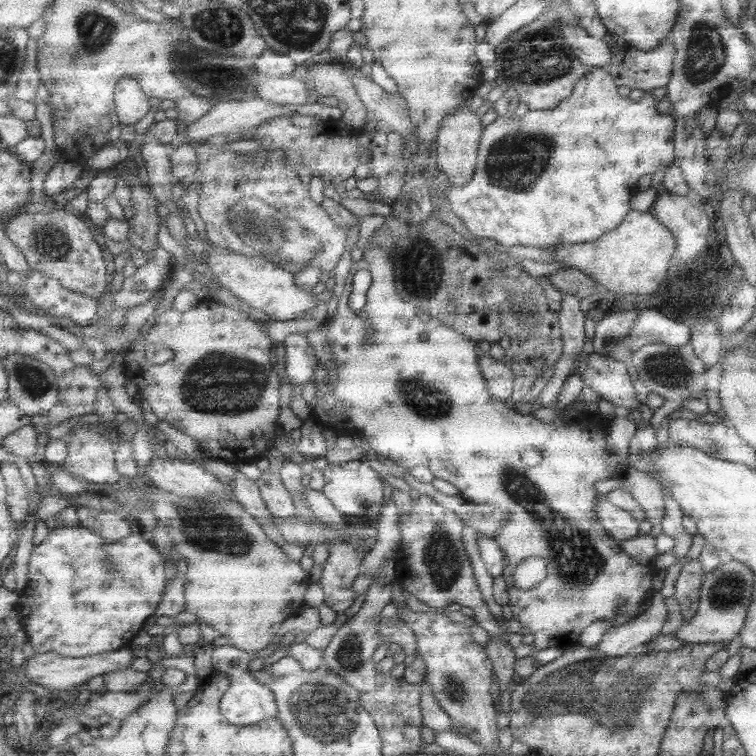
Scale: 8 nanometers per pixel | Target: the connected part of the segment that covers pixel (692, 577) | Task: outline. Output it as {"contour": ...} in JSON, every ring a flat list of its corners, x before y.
{"contour":[[698,559,688,560,681,568,675,583,674,598,680,605,684,620,690,620,698,610,699,592,703,577,703,568]]}

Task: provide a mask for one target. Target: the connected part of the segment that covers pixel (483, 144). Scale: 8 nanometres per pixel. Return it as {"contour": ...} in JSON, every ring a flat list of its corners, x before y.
{"contour":[[604,69,588,70,587,74,573,86,572,94,564,101,560,101,552,110,529,110,523,116,515,113,506,113,497,116,482,132,477,153,474,174,472,178,460,187,452,187,445,192,445,199,450,204,450,210,462,220,472,236,494,240,501,246,535,246,548,248,559,244,578,244,598,240,605,232,617,227,630,210,630,199,637,191,637,182,642,176,652,176,661,168,669,167,675,159,674,141,675,118,669,114,659,113,656,109,657,102,645,91,645,96,638,102,629,97,622,97,618,93,618,86,614,78]]}

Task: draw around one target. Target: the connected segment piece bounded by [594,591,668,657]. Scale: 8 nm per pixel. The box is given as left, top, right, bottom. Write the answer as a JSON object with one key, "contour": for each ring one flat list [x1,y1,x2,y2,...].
{"contour":[[655,591,649,601,648,610,626,624,610,627,594,649,611,657,646,654,644,647,653,636,661,634,668,616,660,591]]}

